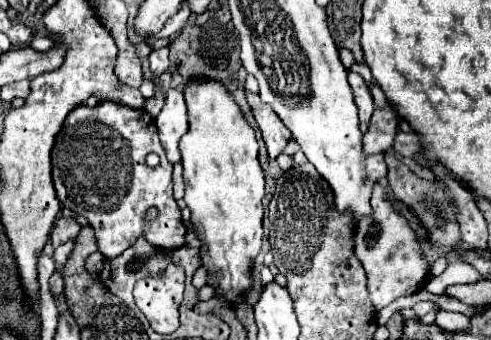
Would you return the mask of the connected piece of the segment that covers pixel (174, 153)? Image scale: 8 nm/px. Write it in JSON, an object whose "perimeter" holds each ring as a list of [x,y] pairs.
{"perimeter":[[[190,82],[190,86],[186,86],[184,90],[184,96],[178,90],[166,90],[166,104],[156,118],[156,128],[170,164],[180,162],[180,150],[182,150],[182,166],[186,182],[184,200],[192,212],[190,222],[194,234],[202,244],[200,260],[208,272],[208,284],[216,290],[218,298],[222,298],[232,308],[236,308],[238,304],[246,302],[246,294],[252,288],[252,264],[260,252],[262,234],[264,234],[262,232],[264,174],[258,162],[258,142],[254,138],[254,130],[244,120],[234,98],[230,98],[230,94],[226,94],[226,90],[222,90],[222,86],[218,86],[216,82]]]}

